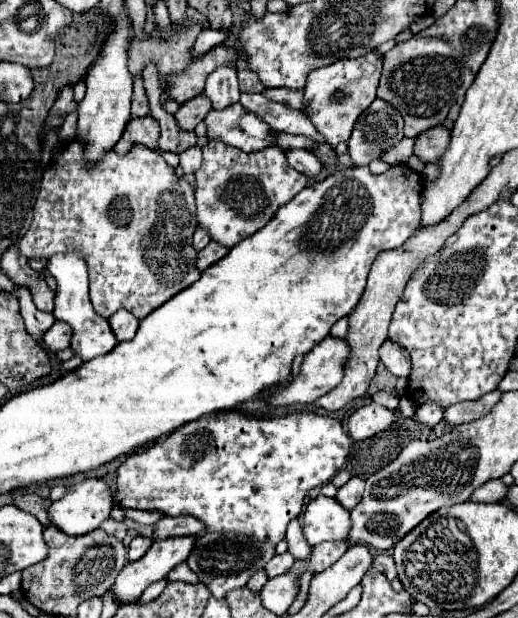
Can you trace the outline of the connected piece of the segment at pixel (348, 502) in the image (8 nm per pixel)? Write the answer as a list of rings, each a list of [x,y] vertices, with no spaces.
[[[352,477],[344,487],[338,489],[336,501],[350,511],[350,509],[354,509],[360,503],[362,493],[364,493],[364,481],[360,477]]]

